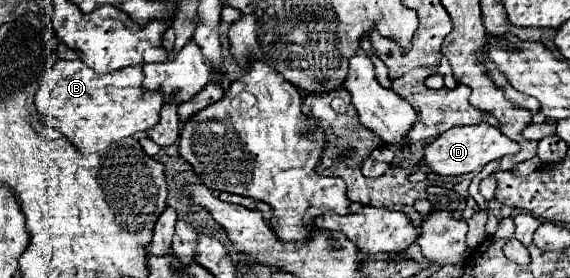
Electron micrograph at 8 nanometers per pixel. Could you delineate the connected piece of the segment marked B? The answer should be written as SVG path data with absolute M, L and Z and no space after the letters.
M59 60L45 72L41 88L35 94L35 106L45 126L59 130L81 154L91 154L157 124L163 98L157 92L145 90L141 80L141 66L129 66L113 74L97 74L81 60Z

